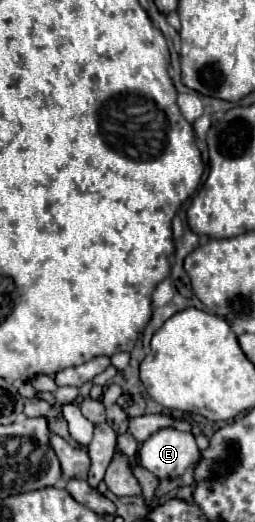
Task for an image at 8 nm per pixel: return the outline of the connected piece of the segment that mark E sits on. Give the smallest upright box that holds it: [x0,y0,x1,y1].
[140,428,200,478]

